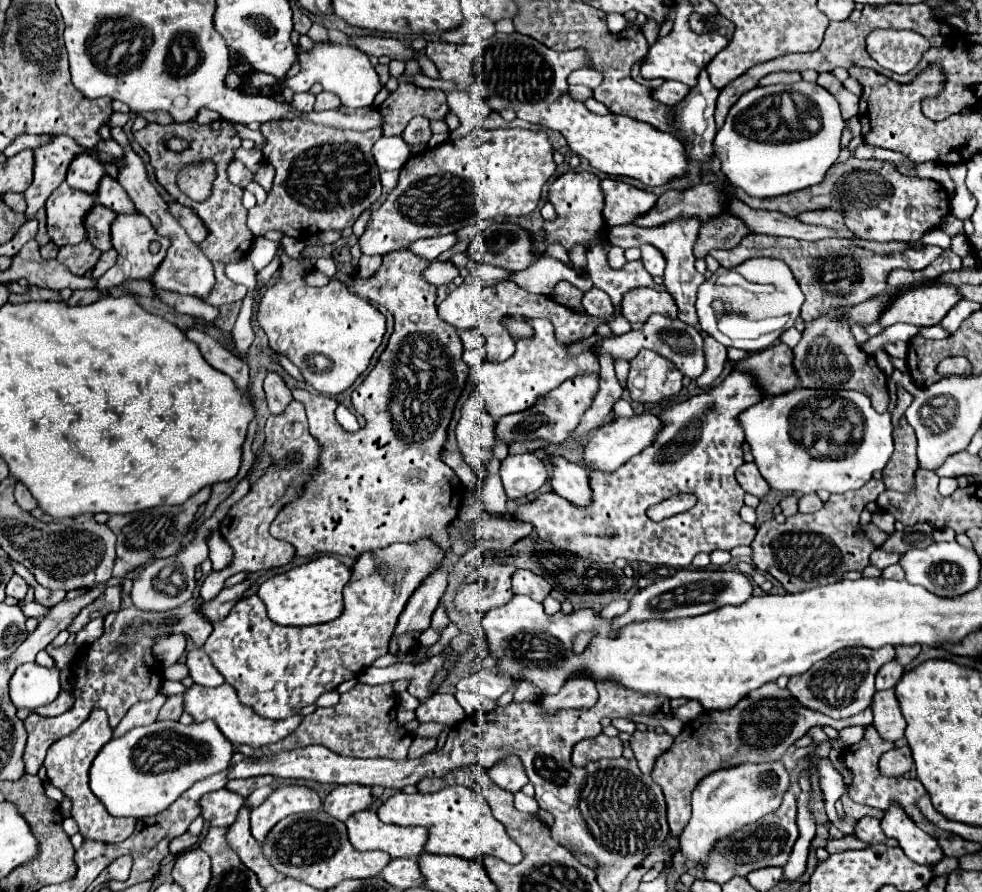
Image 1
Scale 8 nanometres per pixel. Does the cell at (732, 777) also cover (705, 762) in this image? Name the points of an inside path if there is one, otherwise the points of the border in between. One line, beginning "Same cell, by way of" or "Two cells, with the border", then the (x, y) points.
Two cells, with the border (691, 817), (692, 791), (710, 773), (747, 762), (763, 763), (780, 760)

